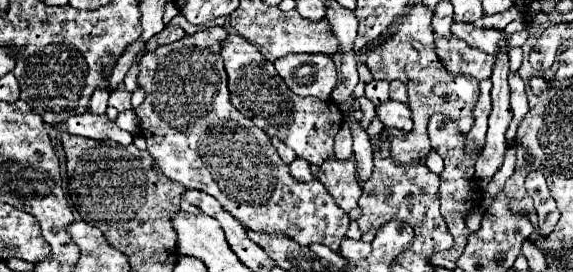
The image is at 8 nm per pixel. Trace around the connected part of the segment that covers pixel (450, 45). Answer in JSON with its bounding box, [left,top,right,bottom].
[435,35,495,81]

